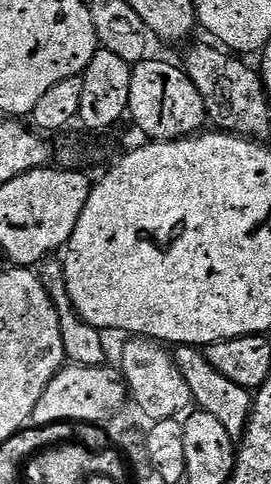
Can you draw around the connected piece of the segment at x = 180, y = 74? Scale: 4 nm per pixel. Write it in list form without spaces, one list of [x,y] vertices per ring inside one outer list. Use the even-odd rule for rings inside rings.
[[[146,58],[132,65],[131,94],[128,115],[133,116],[139,131],[153,142],[184,140],[200,133],[206,127],[207,117],[203,94],[195,90],[195,82],[185,73],[184,67],[168,64],[165,60]]]

